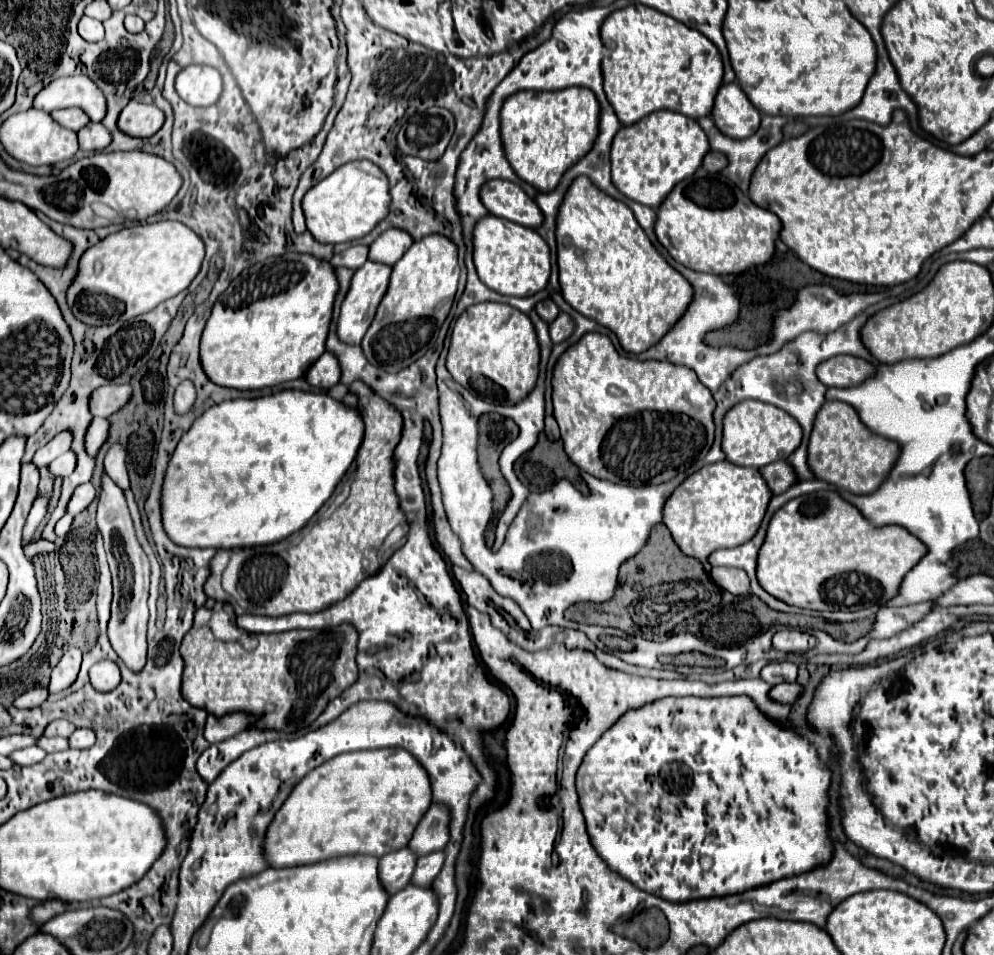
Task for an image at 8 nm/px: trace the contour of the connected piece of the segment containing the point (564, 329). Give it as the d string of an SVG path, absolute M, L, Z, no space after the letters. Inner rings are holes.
M561 312L559 318L557 318L553 324L549 324L549 334L551 334L551 340L553 340L555 344L565 342L565 340L573 334L573 330L575 330L575 322L573 322L573 318L571 318L569 314L565 314L565 312Z

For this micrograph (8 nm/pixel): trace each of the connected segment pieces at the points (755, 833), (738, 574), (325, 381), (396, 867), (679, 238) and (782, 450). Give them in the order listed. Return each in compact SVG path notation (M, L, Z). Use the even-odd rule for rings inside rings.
M667 696L639 710L629 710L623 714L585 754L577 770L577 794L579 806L585 816L587 832L595 852L601 860L619 876L645 890L647 894L659 896L673 904L683 904L703 898L723 898L733 894L743 894L747 890L773 884L783 878L799 876L825 866L833 858L833 840L829 836L829 788L833 772L821 762L813 742L803 738L795 728L783 726L767 716L749 696L719 696L719 698L695 698L695 696ZM709 856L713 860L711 870L703 874L699 860Z
M713 568L711 576L723 590L727 590L735 596L747 596L751 592L749 576L747 576L745 570L739 570L739 568Z
M325 352L319 358L319 362L315 362L315 366L311 366L311 370L307 372L307 382L311 386L319 386L325 390L335 386L339 380L341 380L341 366L333 352Z
M401 848L379 858L379 878L389 894L399 892L407 882L411 882L411 874L415 872L415 852L411 848Z
M699 168L699 172L695 172L691 178L685 178L683 182L679 182L679 186L675 186L667 202L659 206L659 218L655 224L655 234L659 242L669 250L673 260L691 270L709 274L741 274L753 266L767 264L775 256L775 242L779 240L779 230L781 222L773 212L757 206L729 178L707 172L705 168Z
M743 400L733 406L723 418L723 452L737 466L763 468L777 460L787 460L801 444L803 430L799 422L773 404L759 400Z

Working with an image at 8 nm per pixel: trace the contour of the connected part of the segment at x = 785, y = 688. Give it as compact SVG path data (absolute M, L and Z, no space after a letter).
M797 682L781 684L781 686L775 686L771 690L771 696L779 698L779 702L783 702L783 704L793 704L801 694L803 694L803 686L797 684Z

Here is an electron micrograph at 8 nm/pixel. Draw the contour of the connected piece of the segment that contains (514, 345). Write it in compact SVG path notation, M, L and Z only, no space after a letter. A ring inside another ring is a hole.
M507 304L469 306L455 322L447 354L447 370L463 388L491 404L517 404L529 396L539 378L541 350L527 314Z

